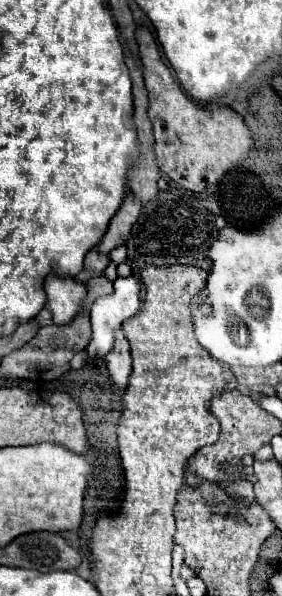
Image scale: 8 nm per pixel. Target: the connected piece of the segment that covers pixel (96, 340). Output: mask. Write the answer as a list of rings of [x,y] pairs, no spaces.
[[[134,276],[118,278],[114,282],[114,292],[102,296],[92,304],[92,340],[86,352],[92,358],[106,358],[114,348],[114,334],[122,324],[132,318],[140,308],[140,284]]]

